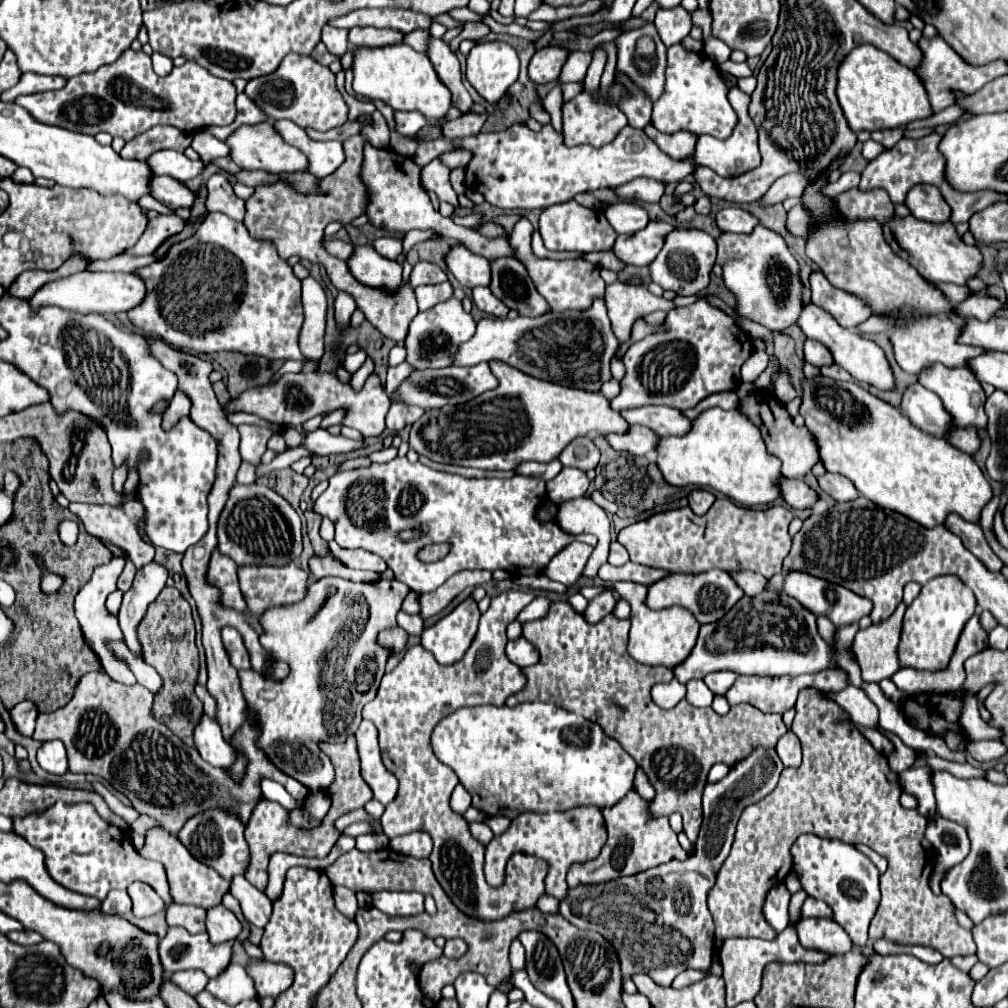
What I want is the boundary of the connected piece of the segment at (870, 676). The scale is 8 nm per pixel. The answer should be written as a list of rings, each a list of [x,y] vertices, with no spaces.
[[[901,603],[897,611],[885,619],[881,625],[871,625],[859,631],[853,641],[853,653],[861,669],[865,683],[879,683],[901,669],[899,665],[899,641],[903,625],[905,605]]]

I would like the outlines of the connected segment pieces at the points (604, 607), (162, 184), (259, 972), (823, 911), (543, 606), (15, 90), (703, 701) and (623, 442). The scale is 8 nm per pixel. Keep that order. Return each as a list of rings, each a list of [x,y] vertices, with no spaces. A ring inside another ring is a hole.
[[[605,591],[599,597],[589,601],[589,607],[585,609],[585,619],[589,623],[597,623],[597,621],[601,621],[601,617],[605,617],[605,613],[613,611],[613,607],[615,607],[615,599],[613,599],[611,591]]]
[[[165,175],[153,179],[153,197],[173,211],[179,207],[193,209],[195,203],[195,193],[185,183]]]
[[[251,957],[245,965],[247,973],[255,981],[255,989],[261,997],[277,997],[281,991],[285,991],[293,983],[293,969],[283,963],[269,963],[265,959]]]
[[[807,897],[807,899],[805,899],[803,909],[801,909],[801,915],[803,915],[803,917],[831,917],[829,905],[825,905],[823,901],[813,899],[813,897]]]
[[[537,597],[535,601],[531,601],[519,615],[517,615],[517,621],[533,621],[533,619],[539,619],[547,613],[547,607],[549,607],[549,599],[547,597]]]
[[[21,73],[19,83],[1,95],[1,101],[13,101],[17,95],[41,93],[51,89],[61,89],[65,85],[65,77],[61,75],[39,75],[39,73]]]
[[[693,679],[687,685],[687,695],[685,699],[693,705],[693,707],[711,707],[713,703],[713,693],[709,693],[709,687],[701,681],[701,679]]]
[[[631,425],[631,431],[625,435],[609,435],[609,445],[617,451],[627,451],[631,455],[647,455],[649,451],[657,449],[659,435],[649,427]]]

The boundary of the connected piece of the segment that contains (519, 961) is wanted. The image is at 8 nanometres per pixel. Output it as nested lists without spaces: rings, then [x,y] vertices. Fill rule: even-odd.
[[[515,939],[515,941],[513,941],[509,959],[511,959],[511,967],[513,967],[515,971],[525,969],[525,951],[523,951],[523,945],[519,943],[519,939]]]

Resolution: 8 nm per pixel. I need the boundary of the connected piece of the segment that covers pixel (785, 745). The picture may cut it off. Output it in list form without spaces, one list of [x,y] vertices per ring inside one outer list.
[[[789,731],[785,733],[779,743],[777,743],[777,753],[783,761],[785,767],[797,767],[799,765],[799,759],[801,759],[801,745],[797,741],[797,737]]]

